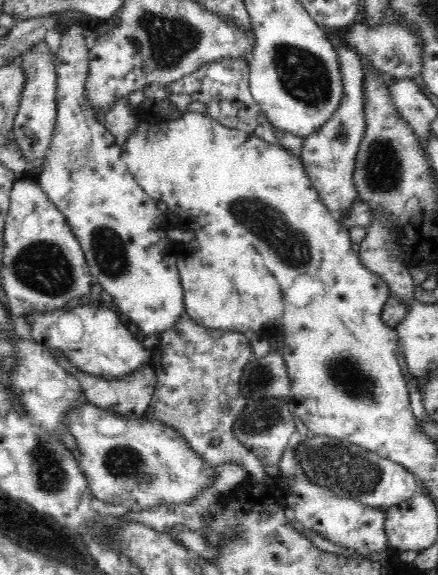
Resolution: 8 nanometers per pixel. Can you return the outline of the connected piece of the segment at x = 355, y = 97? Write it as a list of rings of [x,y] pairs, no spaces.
[[[336,32],[330,34],[330,40],[334,42],[333,45],[340,63],[343,95],[338,108],[332,113],[332,118],[304,139],[300,159],[322,202],[325,202],[327,209],[338,219],[351,209],[354,201],[358,200],[353,177],[356,157],[365,133],[365,98],[362,86],[364,71],[360,63],[360,56],[344,43],[345,40],[342,40]]]

